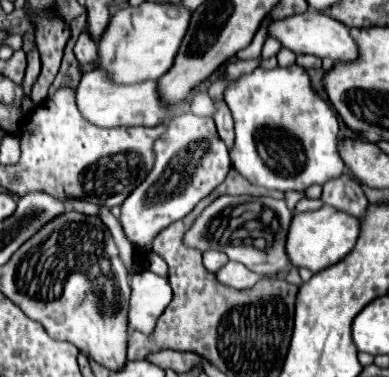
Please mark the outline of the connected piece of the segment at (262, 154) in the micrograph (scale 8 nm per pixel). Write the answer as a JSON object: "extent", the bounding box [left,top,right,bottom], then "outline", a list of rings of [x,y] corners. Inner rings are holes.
{"extent":[224,67,344,191],"outline":[[[274,67],[274,69],[254,69],[252,73],[244,73],[234,79],[224,91],[224,101],[232,111],[236,125],[236,139],[230,149],[232,167],[252,185],[260,185],[266,189],[280,191],[280,177],[289,173],[287,179],[297,179],[297,189],[304,191],[314,184],[324,185],[330,179],[336,179],[344,173],[344,161],[338,153],[340,143],[340,123],[330,103],[324,101],[310,85],[310,77],[304,67]]]}

